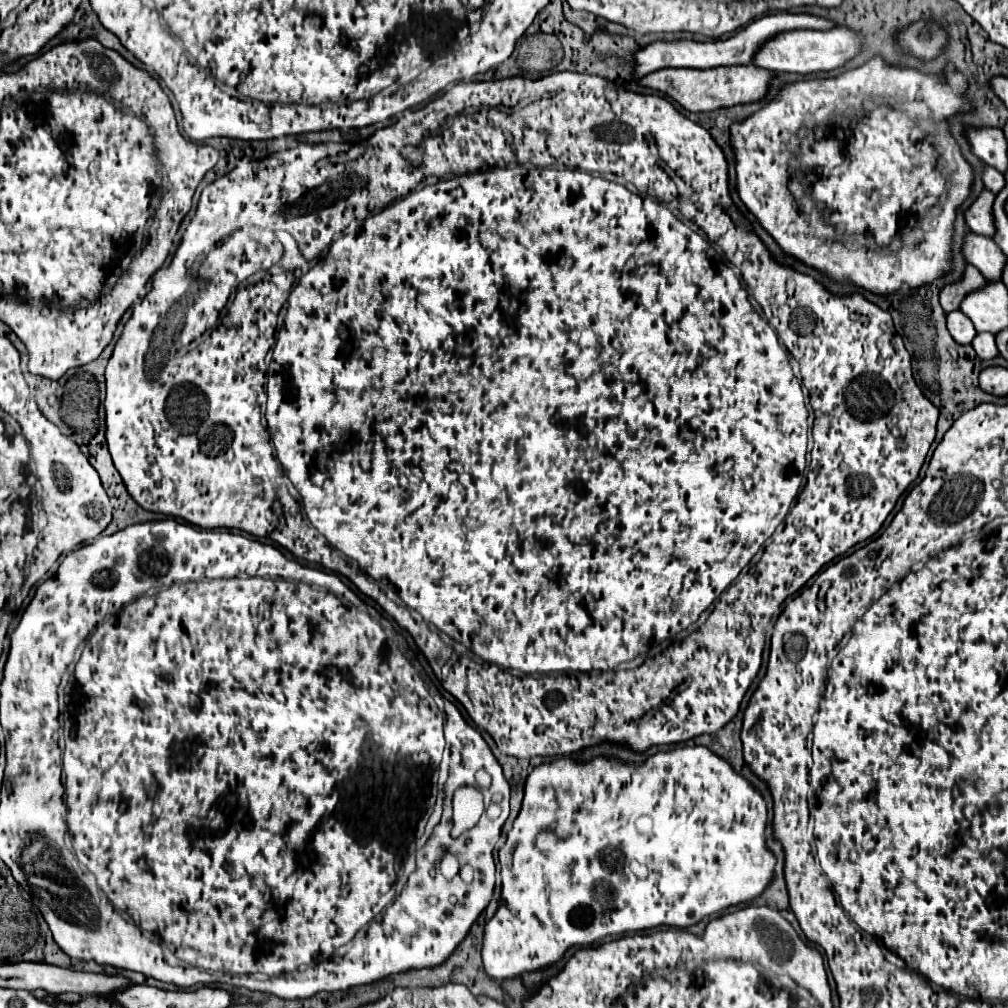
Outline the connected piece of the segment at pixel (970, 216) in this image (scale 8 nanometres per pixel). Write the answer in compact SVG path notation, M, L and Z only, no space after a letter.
M984 188L980 192L980 196L972 202L972 206L968 210L964 210L964 220L974 234L982 234L982 236L994 234L994 220L990 214L994 198L996 198L996 194Z

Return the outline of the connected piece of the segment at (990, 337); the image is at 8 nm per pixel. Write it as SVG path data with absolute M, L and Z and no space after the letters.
M976 334L976 338L972 340L972 348L976 350L976 354L982 360L990 360L990 358L994 358L998 354L994 334Z

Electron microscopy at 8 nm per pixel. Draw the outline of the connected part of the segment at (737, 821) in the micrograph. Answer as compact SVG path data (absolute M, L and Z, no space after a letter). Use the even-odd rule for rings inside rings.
M682 746L668 752L656 752L644 762L624 762L620 758L596 756L590 762L576 762L572 758L558 758L548 764L536 766L524 784L524 802L518 818L514 820L512 830L508 832L506 844L500 848L500 866L502 866L502 900L494 914L494 918L484 926L484 942L482 942L482 962L488 976L496 980L520 978L528 972L544 970L556 962L560 962L570 946L576 944L592 944L596 940L606 938L608 934L628 934L642 932L660 926L687 928L704 920L710 914L722 912L730 906L752 904L756 902L764 890L770 886L776 868L776 856L766 844L766 822L768 808L766 800L760 792L740 776L732 764L718 754L714 754L706 746ZM642 864L648 868L648 876L638 880L636 866Z

